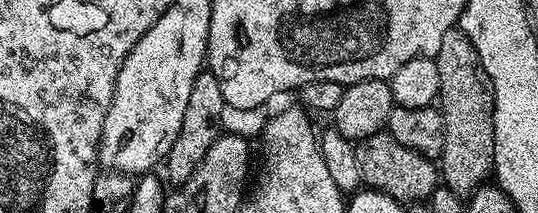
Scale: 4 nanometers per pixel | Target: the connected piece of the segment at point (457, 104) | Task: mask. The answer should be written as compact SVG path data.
M458 28L445 32L445 40L441 44L439 53L435 55L434 61L440 76L437 105L443 111L445 120L441 182L454 194L470 196L492 177L495 169L495 91L492 90L491 81L488 80L485 68L477 56L477 48L473 48L471 41Z

